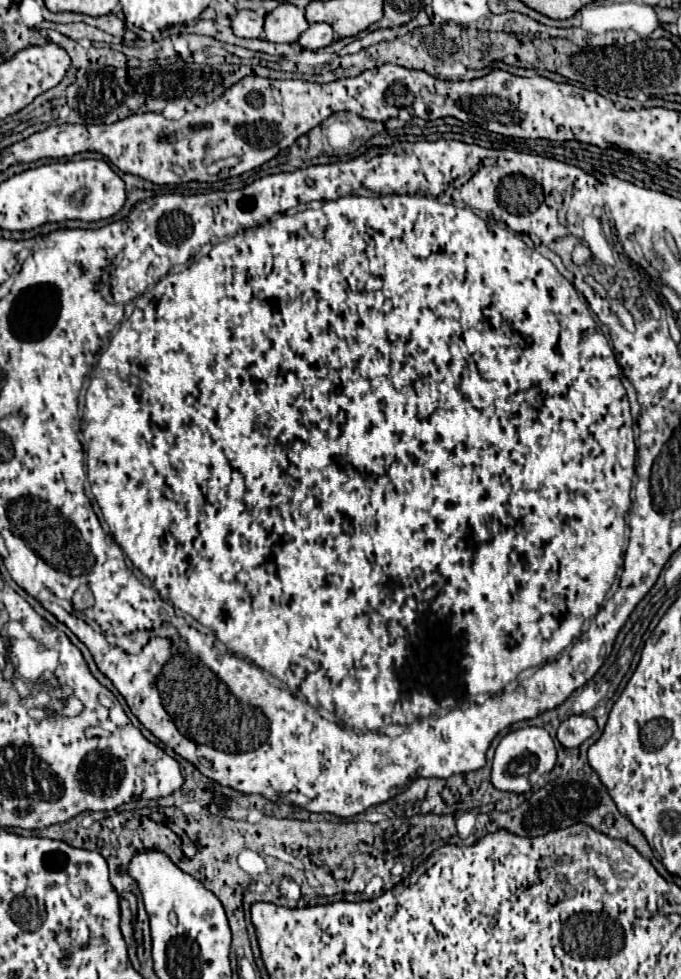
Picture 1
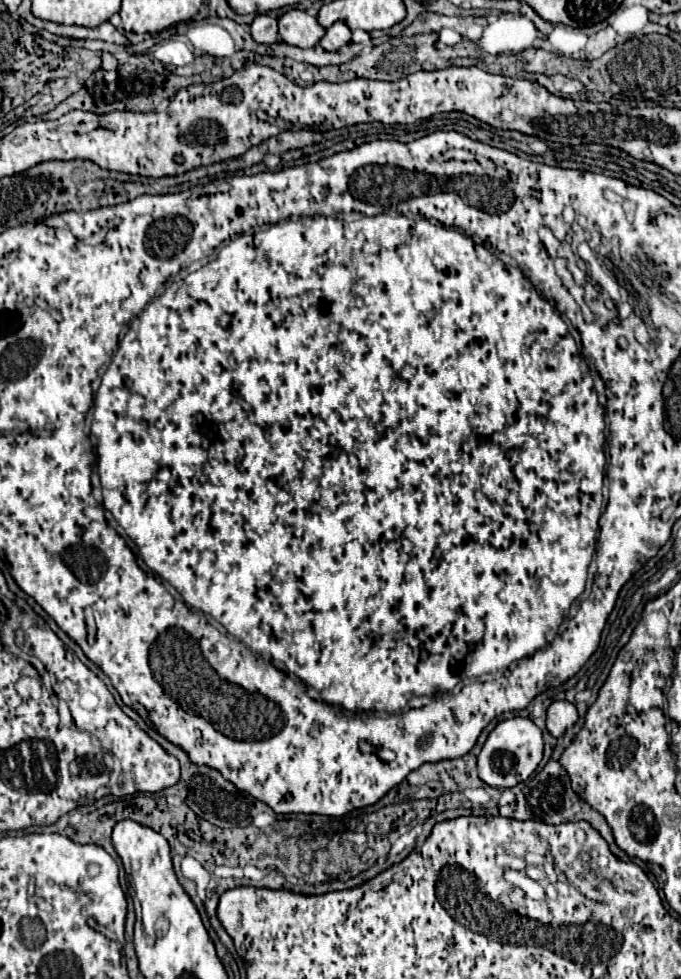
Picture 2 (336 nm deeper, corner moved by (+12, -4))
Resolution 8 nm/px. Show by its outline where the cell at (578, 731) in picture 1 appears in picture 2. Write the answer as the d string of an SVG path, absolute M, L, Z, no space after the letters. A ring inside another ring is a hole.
M555 700L549 710L547 710L547 730L555 736L561 738L563 732L577 722L577 710L571 702L567 700Z

